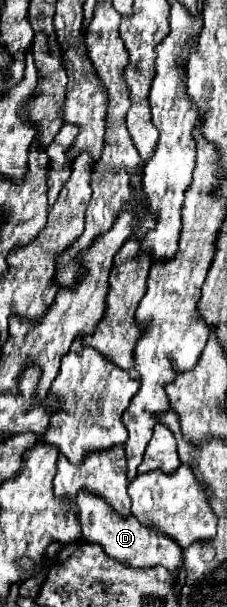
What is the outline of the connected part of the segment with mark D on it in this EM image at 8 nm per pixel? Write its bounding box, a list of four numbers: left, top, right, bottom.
[75,490,183,572]

